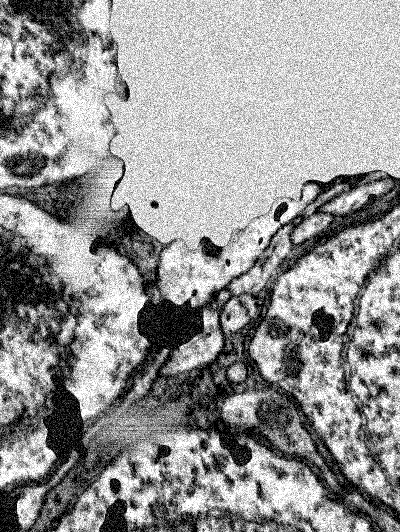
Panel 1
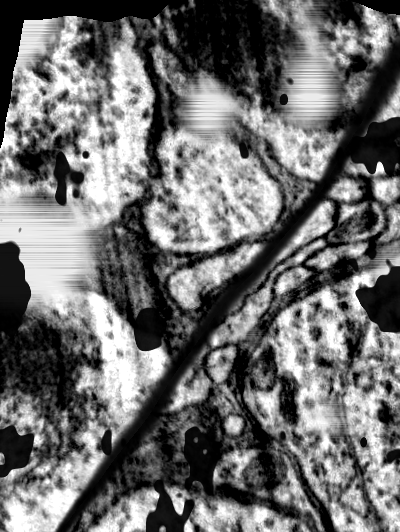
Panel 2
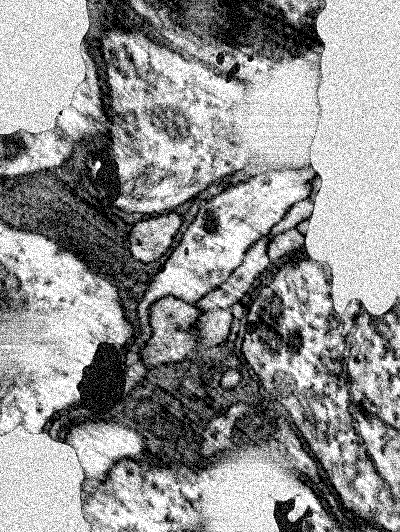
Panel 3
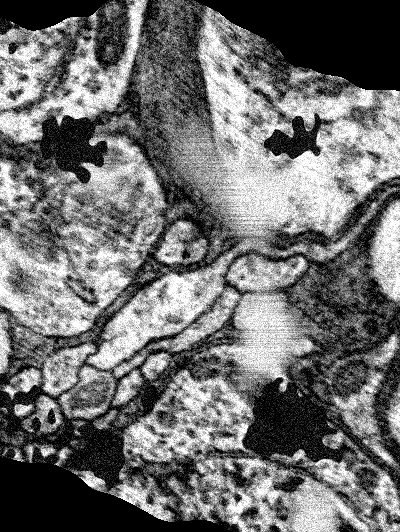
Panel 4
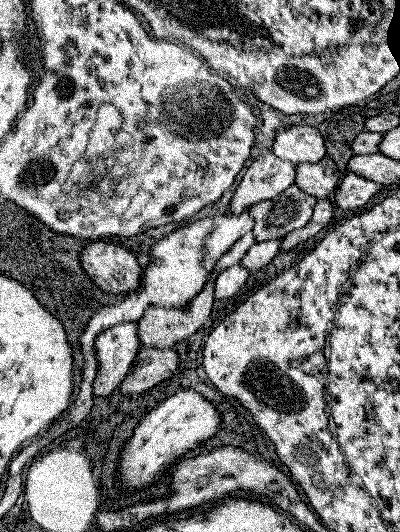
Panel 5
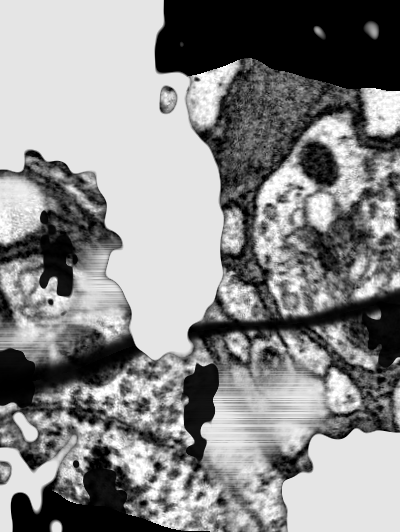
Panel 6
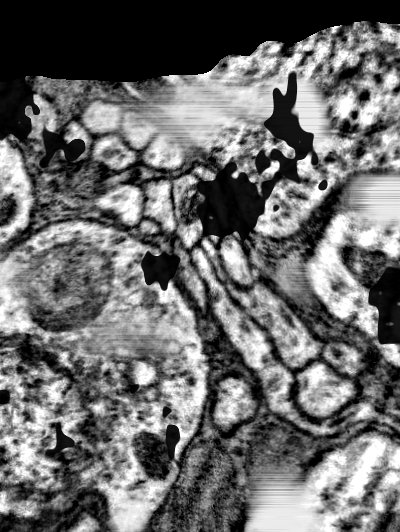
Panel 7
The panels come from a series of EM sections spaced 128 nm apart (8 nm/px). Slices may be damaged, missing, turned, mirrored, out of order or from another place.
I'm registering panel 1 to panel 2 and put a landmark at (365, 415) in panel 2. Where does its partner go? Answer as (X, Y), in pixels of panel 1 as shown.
(366, 367)

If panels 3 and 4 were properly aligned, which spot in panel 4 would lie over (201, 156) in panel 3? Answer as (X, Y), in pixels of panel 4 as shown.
(75, 280)

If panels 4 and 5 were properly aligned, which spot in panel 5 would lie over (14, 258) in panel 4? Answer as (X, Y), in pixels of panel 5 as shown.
(171, 103)

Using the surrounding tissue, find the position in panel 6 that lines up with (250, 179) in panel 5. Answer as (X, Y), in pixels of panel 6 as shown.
(312, 351)

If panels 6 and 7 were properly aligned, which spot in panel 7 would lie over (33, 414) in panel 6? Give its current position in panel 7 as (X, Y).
(397, 115)

